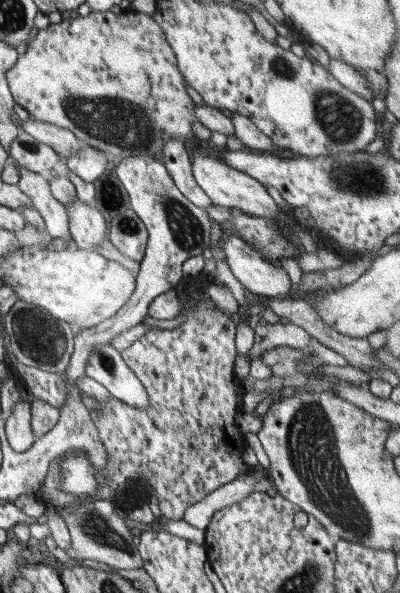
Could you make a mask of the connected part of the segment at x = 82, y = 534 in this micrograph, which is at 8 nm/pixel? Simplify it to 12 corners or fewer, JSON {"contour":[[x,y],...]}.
{"contour":[[111,501],[57,508],[71,559],[143,567]]}

